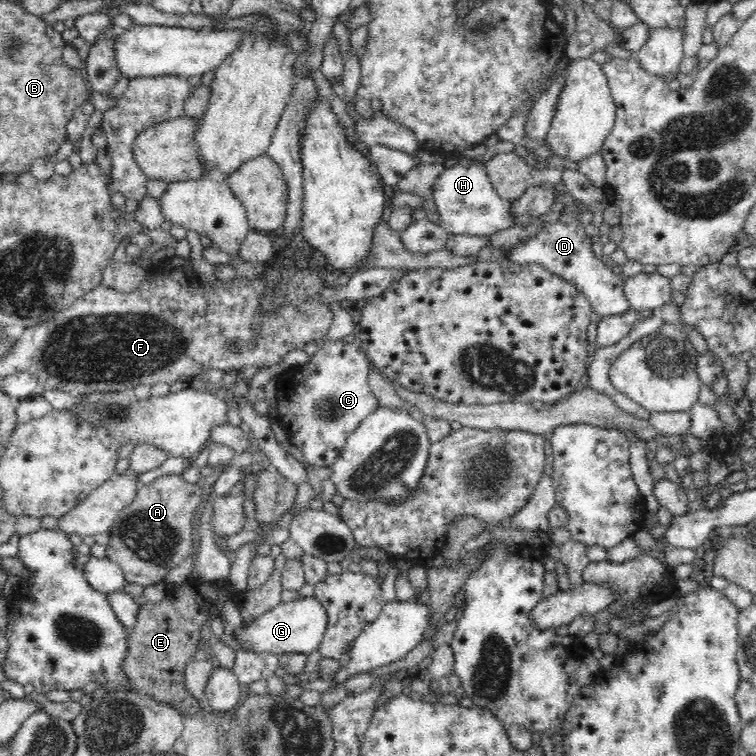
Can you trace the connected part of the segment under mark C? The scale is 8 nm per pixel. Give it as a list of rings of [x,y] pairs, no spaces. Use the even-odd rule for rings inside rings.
[[[326,340],[306,364],[281,373],[276,382],[281,436],[302,451],[303,463],[332,467],[351,433],[380,406],[368,385],[370,361],[359,341]]]

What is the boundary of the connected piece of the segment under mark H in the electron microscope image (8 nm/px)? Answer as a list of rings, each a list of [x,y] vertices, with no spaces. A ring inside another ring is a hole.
[[[479,158],[467,165],[459,163],[445,167],[433,182],[433,197],[440,215],[441,225],[450,236],[490,236],[507,228],[520,227],[509,213],[510,202],[502,200],[484,170]]]

